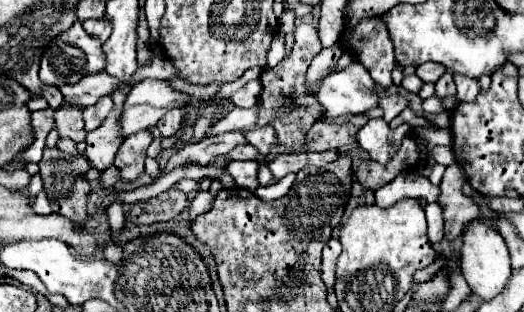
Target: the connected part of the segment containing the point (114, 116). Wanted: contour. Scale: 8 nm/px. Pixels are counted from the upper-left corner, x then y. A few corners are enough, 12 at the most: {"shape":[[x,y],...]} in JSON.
{"shape":[[127,84],[111,96],[115,112],[103,126],[87,132],[83,154],[91,166],[105,170],[123,142],[115,136],[129,90]]}

